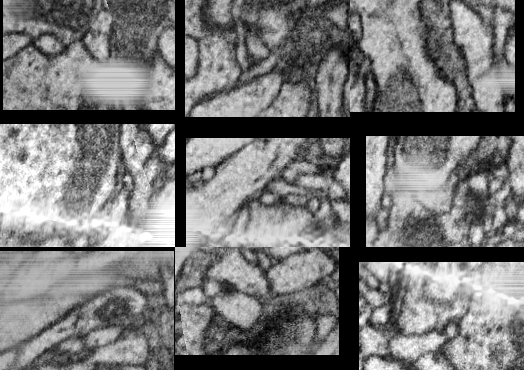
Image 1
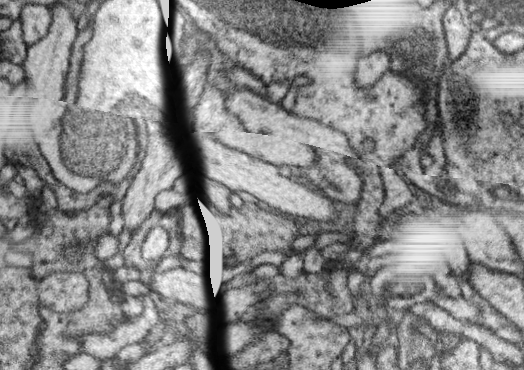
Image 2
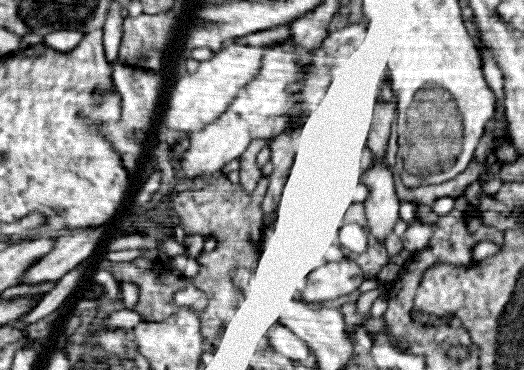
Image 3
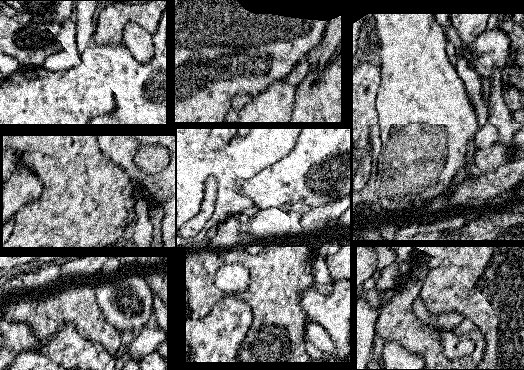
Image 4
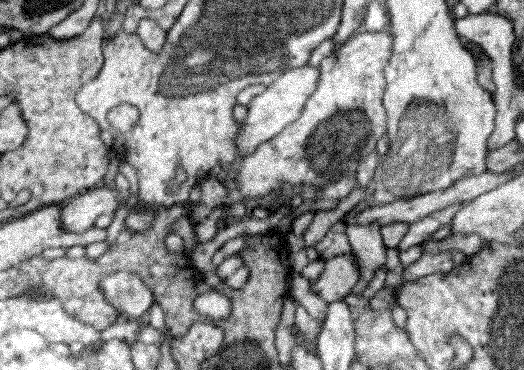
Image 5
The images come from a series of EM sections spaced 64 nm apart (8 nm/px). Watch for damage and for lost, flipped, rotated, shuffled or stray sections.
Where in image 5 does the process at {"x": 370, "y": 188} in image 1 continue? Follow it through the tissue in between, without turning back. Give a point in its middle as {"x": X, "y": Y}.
{"x": 366, "y": 241}

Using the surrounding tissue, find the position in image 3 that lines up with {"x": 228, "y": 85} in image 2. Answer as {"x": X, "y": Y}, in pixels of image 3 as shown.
{"x": 257, "y": 50}

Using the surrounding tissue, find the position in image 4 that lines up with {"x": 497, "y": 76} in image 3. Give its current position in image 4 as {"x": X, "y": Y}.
{"x": 477, "y": 107}

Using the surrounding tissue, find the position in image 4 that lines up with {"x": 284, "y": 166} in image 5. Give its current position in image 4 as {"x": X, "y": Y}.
{"x": 280, "y": 192}

